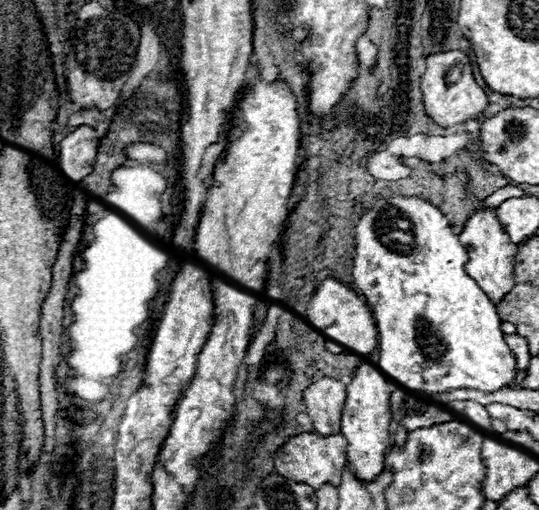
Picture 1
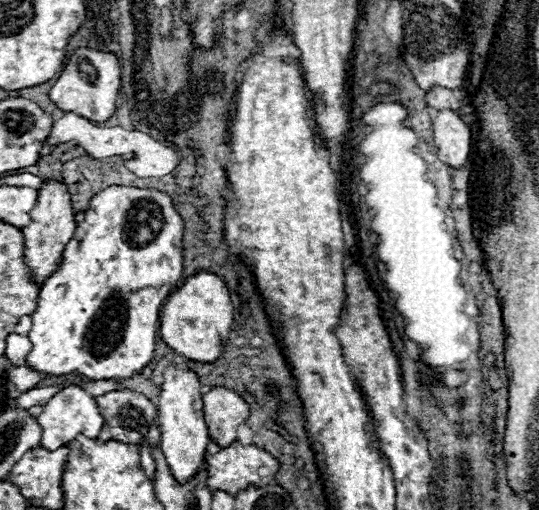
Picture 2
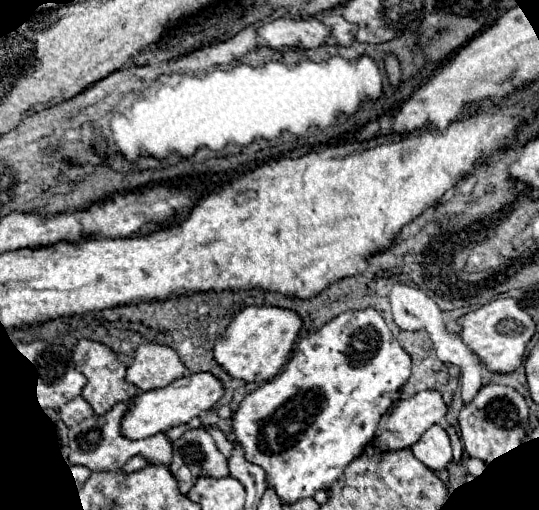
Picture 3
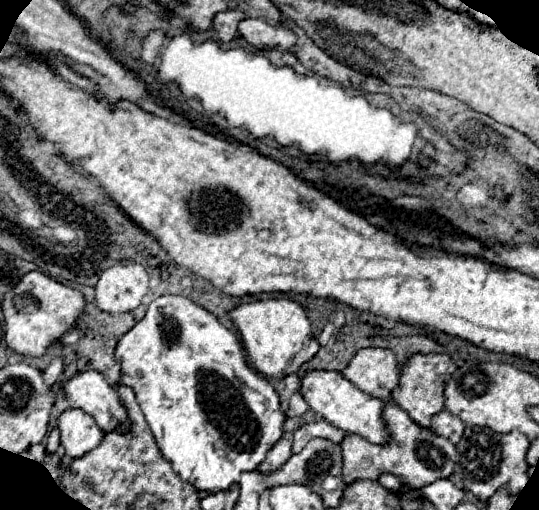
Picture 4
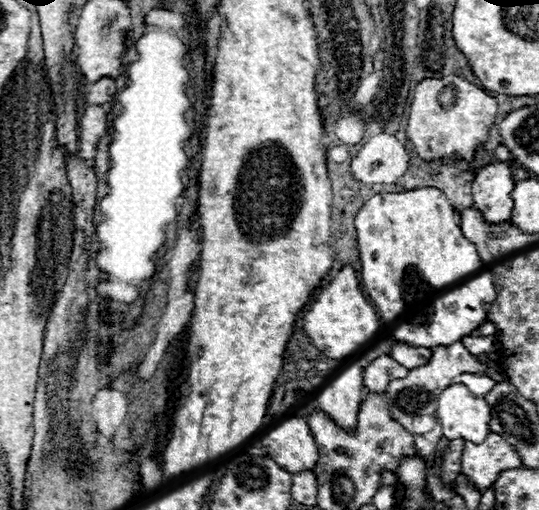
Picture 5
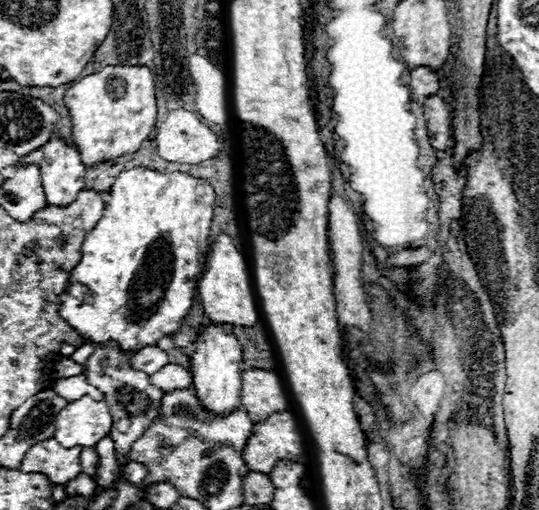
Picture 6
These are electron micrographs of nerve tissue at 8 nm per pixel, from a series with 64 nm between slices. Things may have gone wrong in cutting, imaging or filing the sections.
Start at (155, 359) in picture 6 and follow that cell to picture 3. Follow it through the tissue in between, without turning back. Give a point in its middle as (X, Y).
(250, 475)

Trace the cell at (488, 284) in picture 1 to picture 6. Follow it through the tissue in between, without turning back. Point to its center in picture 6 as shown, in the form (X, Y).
(61, 175)

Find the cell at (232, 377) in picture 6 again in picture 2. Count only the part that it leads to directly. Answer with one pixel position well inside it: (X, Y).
(180, 414)

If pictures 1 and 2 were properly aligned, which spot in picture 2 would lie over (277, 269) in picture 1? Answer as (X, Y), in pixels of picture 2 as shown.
(254, 263)

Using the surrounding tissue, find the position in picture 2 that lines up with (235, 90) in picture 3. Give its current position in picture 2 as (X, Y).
(421, 209)

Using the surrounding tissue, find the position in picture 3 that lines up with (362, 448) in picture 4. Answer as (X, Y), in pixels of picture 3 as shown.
(158, 437)

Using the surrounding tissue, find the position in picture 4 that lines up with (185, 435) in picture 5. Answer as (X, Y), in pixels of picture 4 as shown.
(455, 265)

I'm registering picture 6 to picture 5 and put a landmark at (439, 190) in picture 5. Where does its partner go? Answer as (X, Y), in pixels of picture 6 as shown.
(119, 176)

